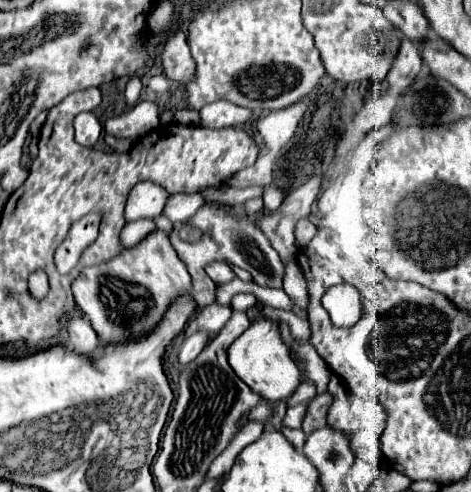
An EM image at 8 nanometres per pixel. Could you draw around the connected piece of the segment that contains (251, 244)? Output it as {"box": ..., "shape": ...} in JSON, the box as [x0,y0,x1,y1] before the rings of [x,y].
{"box":[170,203,284,307],"shape":[[[204,203],[188,223],[198,227],[198,229],[202,229],[204,239],[200,243],[180,241],[176,225],[174,225],[172,233],[170,233],[170,243],[174,245],[174,249],[178,251],[180,259],[188,267],[188,273],[192,277],[192,293],[194,293],[194,299],[196,299],[196,303],[200,307],[206,307],[206,305],[214,303],[216,285],[212,285],[212,281],[204,273],[204,267],[208,263],[212,263],[212,261],[222,261],[222,263],[246,269],[248,273],[252,273],[256,285],[282,287],[282,271],[284,271],[282,261],[280,261],[278,253],[272,249],[268,237],[262,233],[262,229],[256,225],[256,221],[250,219],[242,211],[242,207],[240,207],[238,213],[232,213],[228,209],[222,209],[222,205],[218,205],[218,203]]]}

